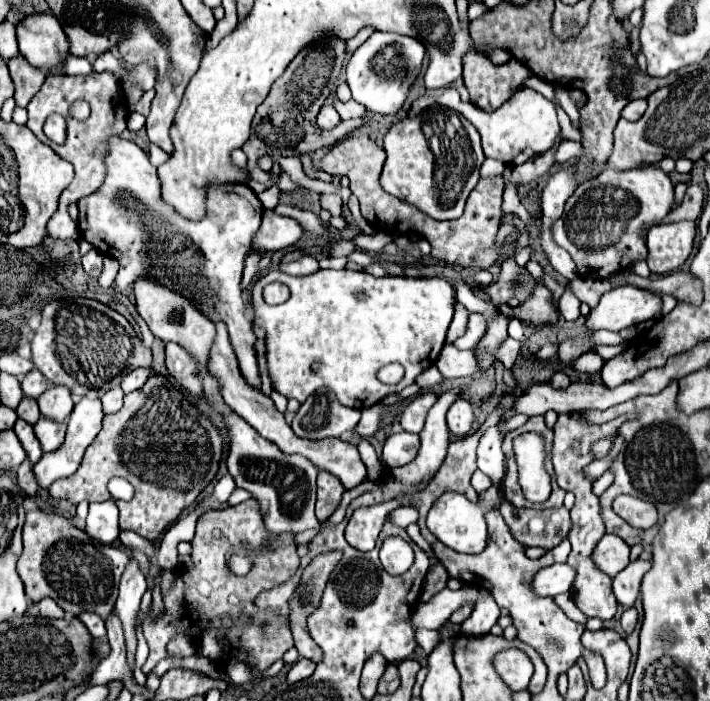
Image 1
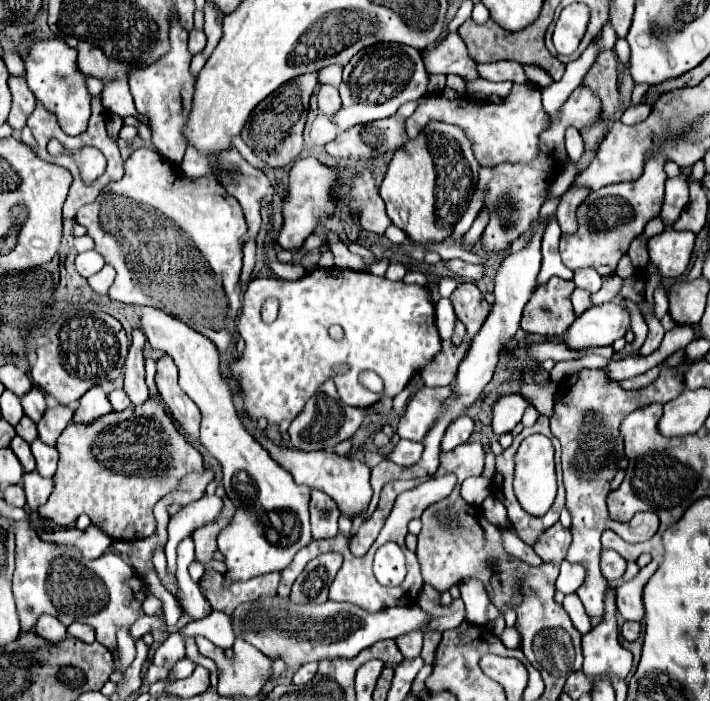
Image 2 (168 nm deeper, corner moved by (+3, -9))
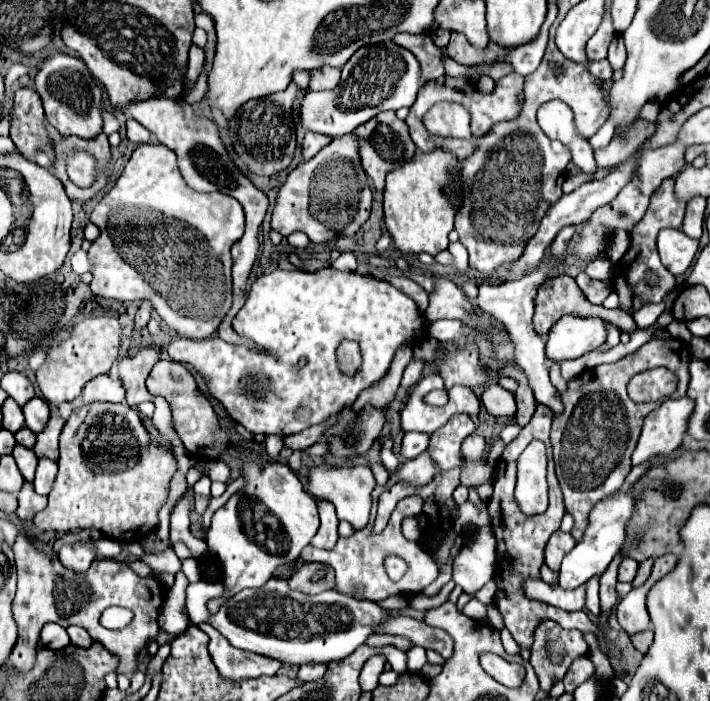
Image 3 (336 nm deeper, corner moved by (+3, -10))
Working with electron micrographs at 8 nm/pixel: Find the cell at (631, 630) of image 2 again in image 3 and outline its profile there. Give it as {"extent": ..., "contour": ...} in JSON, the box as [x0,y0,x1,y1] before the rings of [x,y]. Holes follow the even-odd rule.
{"extent":[630,630,654,654],"contour":[[[652,630],[636,632],[636,634],[632,634],[632,636],[630,636],[630,640],[632,640],[632,646],[634,646],[636,650],[640,650],[642,654],[644,654],[644,652],[646,652],[646,648],[652,644],[652,638],[654,638],[654,632],[652,632]]]}

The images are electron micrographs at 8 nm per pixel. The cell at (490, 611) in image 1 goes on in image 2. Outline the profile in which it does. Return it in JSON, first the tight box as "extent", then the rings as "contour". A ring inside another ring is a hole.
{"extent":[460,579,490,625],"contour":[[[464,579],[464,583],[460,583],[460,593],[466,603],[466,621],[486,625],[486,612],[490,599],[484,587],[480,587],[476,579]]]}

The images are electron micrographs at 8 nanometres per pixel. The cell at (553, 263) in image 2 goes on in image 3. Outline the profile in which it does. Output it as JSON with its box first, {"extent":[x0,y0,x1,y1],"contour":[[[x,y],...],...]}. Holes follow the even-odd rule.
{"extent":[476,252,562,412],"contour":[[[548,252],[548,258],[544,258],[544,264],[534,270],[532,274],[522,276],[520,280],[512,280],[512,282],[502,282],[498,286],[490,286],[490,284],[482,284],[478,286],[480,294],[476,298],[476,304],[482,312],[492,314],[498,322],[504,324],[504,328],[510,334],[510,340],[514,344],[514,356],[516,356],[516,366],[524,370],[530,388],[534,390],[534,398],[540,404],[546,404],[552,412],[562,412],[562,402],[560,402],[560,394],[558,390],[550,384],[548,378],[548,368],[546,368],[546,354],[544,354],[544,340],[534,332],[532,328],[532,312],[534,312],[534,298],[536,298],[536,290],[540,288],[540,284],[544,284],[552,272],[558,268],[558,260]]]}

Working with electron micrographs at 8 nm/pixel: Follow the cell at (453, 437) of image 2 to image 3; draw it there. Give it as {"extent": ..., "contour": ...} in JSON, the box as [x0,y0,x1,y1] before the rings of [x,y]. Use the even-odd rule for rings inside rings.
{"extent":[428,414,476,470],"contour":[[[460,414],[454,416],[444,428],[440,428],[440,432],[434,432],[430,436],[430,446],[428,452],[432,456],[432,460],[442,468],[442,470],[450,470],[454,468],[462,454],[460,454],[460,444],[464,442],[464,438],[468,438],[472,432],[476,430],[474,422]]]}

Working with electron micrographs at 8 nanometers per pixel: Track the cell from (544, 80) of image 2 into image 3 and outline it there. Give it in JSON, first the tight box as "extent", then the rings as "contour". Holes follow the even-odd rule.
{"extent":[506,14,556,76],"contour":[[[550,14],[550,18],[542,26],[540,36],[536,40],[532,40],[524,46],[518,46],[516,50],[512,50],[512,54],[508,54],[506,62],[510,62],[518,74],[528,76],[540,66],[542,56],[544,56],[544,48],[546,48],[546,42],[548,42],[548,26],[554,22],[552,16],[556,16],[556,14]]]}

